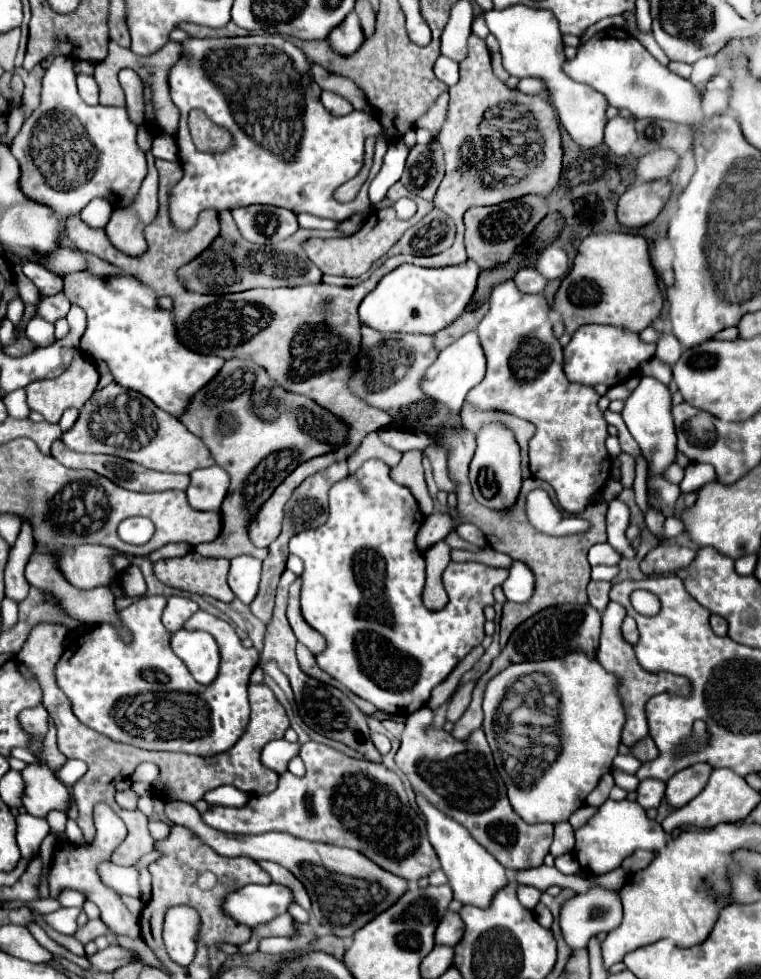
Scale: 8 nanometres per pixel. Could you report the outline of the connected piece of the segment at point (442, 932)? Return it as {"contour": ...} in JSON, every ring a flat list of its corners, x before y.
{"contour":[[446,912,442,918,438,930,436,930,436,944,446,944,446,946,456,946,464,934,464,922,458,912]]}

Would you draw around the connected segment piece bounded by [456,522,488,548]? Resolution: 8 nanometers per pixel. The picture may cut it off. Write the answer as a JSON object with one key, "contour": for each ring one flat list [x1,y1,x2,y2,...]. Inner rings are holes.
{"contour":[[462,522,462,524,458,524,458,526,456,526,456,532,460,534,460,538,464,538,464,540,472,542,472,544,474,544,474,546,478,546,478,548,484,548,484,546,488,544,488,542,486,542,486,538,482,536,480,528,476,528,474,524]]}

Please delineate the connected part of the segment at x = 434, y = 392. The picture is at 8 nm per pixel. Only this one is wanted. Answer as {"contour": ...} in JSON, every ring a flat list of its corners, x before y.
{"contour":[[468,332,440,352,438,360,428,368,428,372,422,380,422,390,430,398,442,398,446,408,450,408,452,412,460,412,468,390,472,390,476,384,480,384,484,374,486,374,486,358,484,358,484,350,480,346,478,334]]}

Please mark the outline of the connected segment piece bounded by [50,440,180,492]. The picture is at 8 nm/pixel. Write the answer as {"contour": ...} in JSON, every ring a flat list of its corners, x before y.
{"contour":[[56,440,52,444,52,452,50,452,60,464,64,464,66,468,74,468,74,470,92,470,100,476,106,476,108,480,112,480,114,484,126,488,126,490,134,490,134,492,162,492,162,490,172,490,176,488,176,482,180,482,178,474,164,474,164,472,152,472,136,462,118,458,118,456,100,456,100,454,80,454,80,452,72,452,68,446,64,446,62,440]]}

